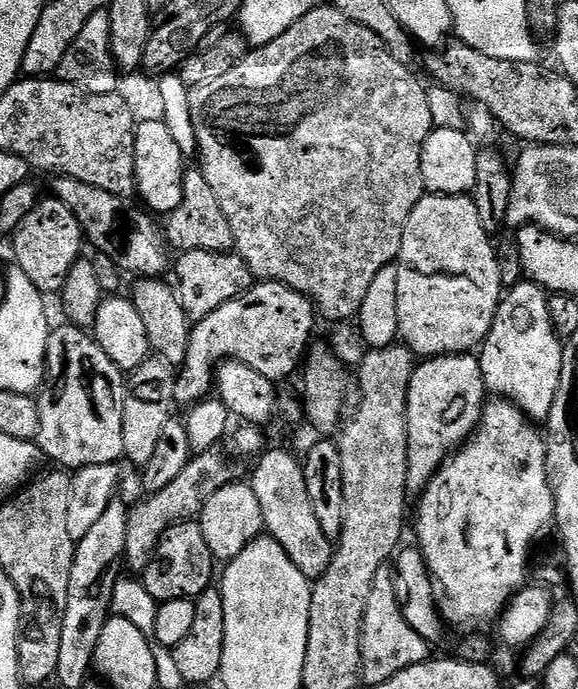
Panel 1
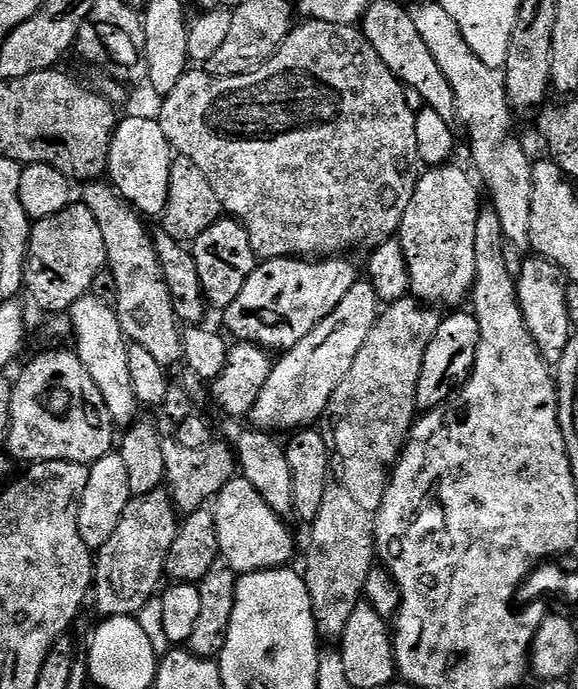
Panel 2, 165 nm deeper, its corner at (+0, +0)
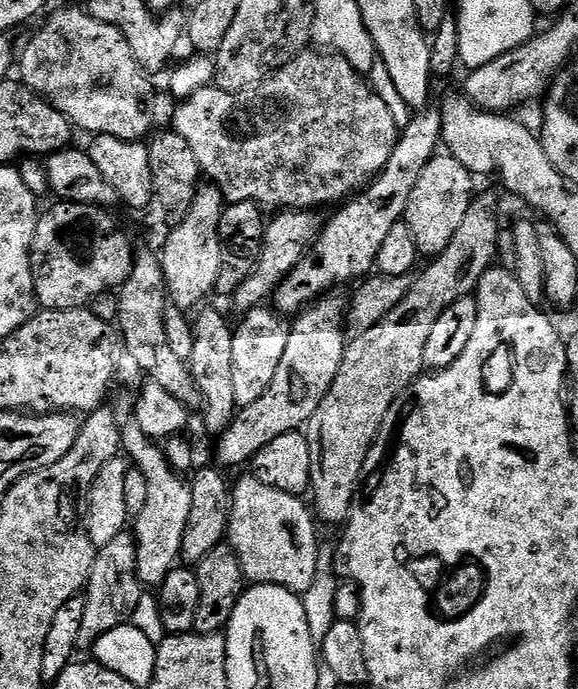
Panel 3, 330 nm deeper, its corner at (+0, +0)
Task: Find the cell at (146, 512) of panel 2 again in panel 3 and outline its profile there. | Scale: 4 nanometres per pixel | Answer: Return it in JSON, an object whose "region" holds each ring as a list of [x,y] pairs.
{"region":[[[125,530],[107,546],[99,549],[96,561],[92,563],[88,587],[83,593],[84,613],[78,630],[78,645],[81,649],[91,649],[100,636],[114,630],[131,617],[139,604],[142,585],[136,577],[136,537]]]}

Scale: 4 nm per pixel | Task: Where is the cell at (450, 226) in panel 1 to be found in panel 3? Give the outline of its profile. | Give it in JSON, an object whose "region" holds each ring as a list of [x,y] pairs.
{"region":[[[438,154],[426,166],[426,170],[422,170],[422,178],[418,178],[418,186],[414,186],[410,194],[410,202],[406,206],[403,218],[403,223],[410,226],[410,234],[414,234],[414,242],[421,257],[435,258],[442,250],[446,250],[446,246],[450,246],[450,238],[458,234],[458,226],[462,226],[462,218],[466,218],[466,210],[470,210],[472,205],[474,199],[472,183],[474,177],[466,170],[466,166],[462,166],[462,162],[447,154]]]}

